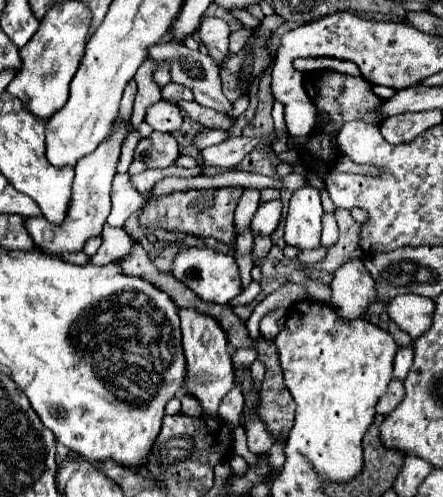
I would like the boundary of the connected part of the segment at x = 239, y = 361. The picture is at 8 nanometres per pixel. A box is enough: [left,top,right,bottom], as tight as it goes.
[232,346,256,368]

